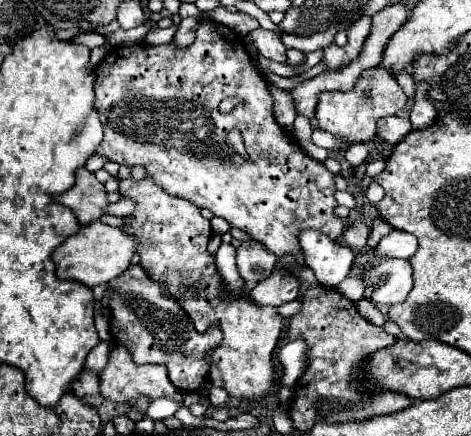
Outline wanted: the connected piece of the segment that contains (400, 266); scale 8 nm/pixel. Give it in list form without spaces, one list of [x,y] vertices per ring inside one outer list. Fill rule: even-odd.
[[[381,259],[365,273],[365,279],[373,287],[371,303],[375,305],[403,303],[413,287],[411,265],[405,259]]]

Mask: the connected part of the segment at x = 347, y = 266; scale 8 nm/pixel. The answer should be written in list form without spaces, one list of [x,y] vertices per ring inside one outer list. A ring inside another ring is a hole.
[[[301,231],[299,247],[305,255],[305,265],[315,271],[321,285],[337,287],[351,271],[353,251],[341,243],[335,243],[321,231]]]

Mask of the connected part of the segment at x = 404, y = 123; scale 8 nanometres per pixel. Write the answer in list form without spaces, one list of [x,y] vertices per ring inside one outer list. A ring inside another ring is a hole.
[[[385,117],[385,119],[379,119],[377,121],[379,125],[379,137],[387,143],[399,143],[413,127],[411,127],[411,121],[405,117]]]

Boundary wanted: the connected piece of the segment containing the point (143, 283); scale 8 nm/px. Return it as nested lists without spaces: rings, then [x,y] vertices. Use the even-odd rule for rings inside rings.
[[[129,265],[125,273],[109,285],[111,293],[111,335],[113,345],[125,345],[133,353],[135,363],[163,363],[169,369],[171,383],[187,393],[199,391],[207,381],[209,363],[205,355],[221,343],[221,331],[205,331],[197,333],[187,313],[179,307],[179,303],[167,297],[159,283],[149,279],[141,265]],[[133,307],[141,307],[141,319],[137,317]]]

